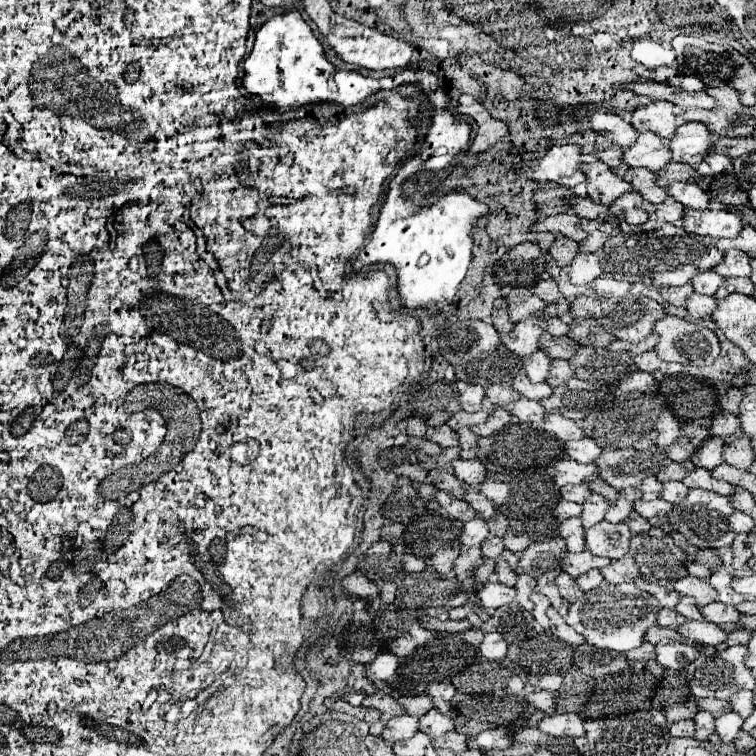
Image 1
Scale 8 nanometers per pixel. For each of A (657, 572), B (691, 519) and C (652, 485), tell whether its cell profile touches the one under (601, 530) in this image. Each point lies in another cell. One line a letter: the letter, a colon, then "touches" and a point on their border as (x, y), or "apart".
A: touches (626, 552)
B: apart
C: apart

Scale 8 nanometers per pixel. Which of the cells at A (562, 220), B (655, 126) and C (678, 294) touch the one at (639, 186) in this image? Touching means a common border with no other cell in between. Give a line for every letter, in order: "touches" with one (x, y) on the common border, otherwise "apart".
A: apart
B: apart
C: apart

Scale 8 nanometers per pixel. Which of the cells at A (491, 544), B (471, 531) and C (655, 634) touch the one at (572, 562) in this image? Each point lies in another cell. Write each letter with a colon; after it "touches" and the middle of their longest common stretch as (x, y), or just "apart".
A: apart
B: apart
C: apart

